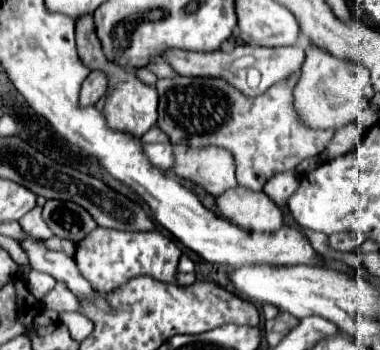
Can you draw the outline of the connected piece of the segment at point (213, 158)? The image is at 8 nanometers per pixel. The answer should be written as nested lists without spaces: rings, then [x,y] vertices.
[[[172,145],[174,149],[174,165],[172,171],[188,179],[210,195],[220,195],[222,191],[236,187],[234,171],[236,161],[230,151],[222,147],[186,147],[186,145]]]

